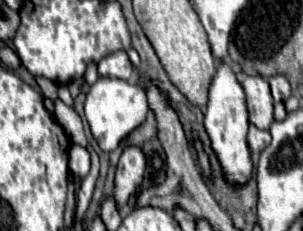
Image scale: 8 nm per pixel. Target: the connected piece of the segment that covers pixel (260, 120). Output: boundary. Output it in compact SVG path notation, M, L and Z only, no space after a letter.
M246 76L242 82L242 88L246 92L246 104L248 104L248 114L250 114L250 124L256 128L268 130L274 116L274 106L272 106L272 94L268 80L262 76Z

